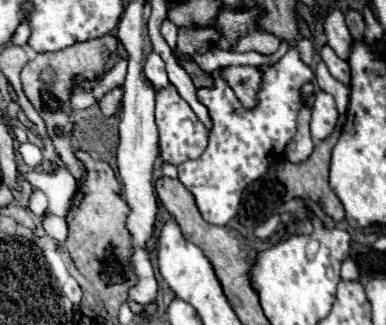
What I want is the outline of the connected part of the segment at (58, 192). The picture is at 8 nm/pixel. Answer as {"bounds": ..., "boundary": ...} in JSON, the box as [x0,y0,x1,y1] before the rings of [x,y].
{"bounds":[23,167,77,217],"boundary":[[[57,167],[53,173],[39,173],[39,171],[27,171],[23,175],[35,189],[41,189],[49,197],[49,213],[65,217],[71,199],[77,191],[77,183],[73,175],[65,167]]]}

